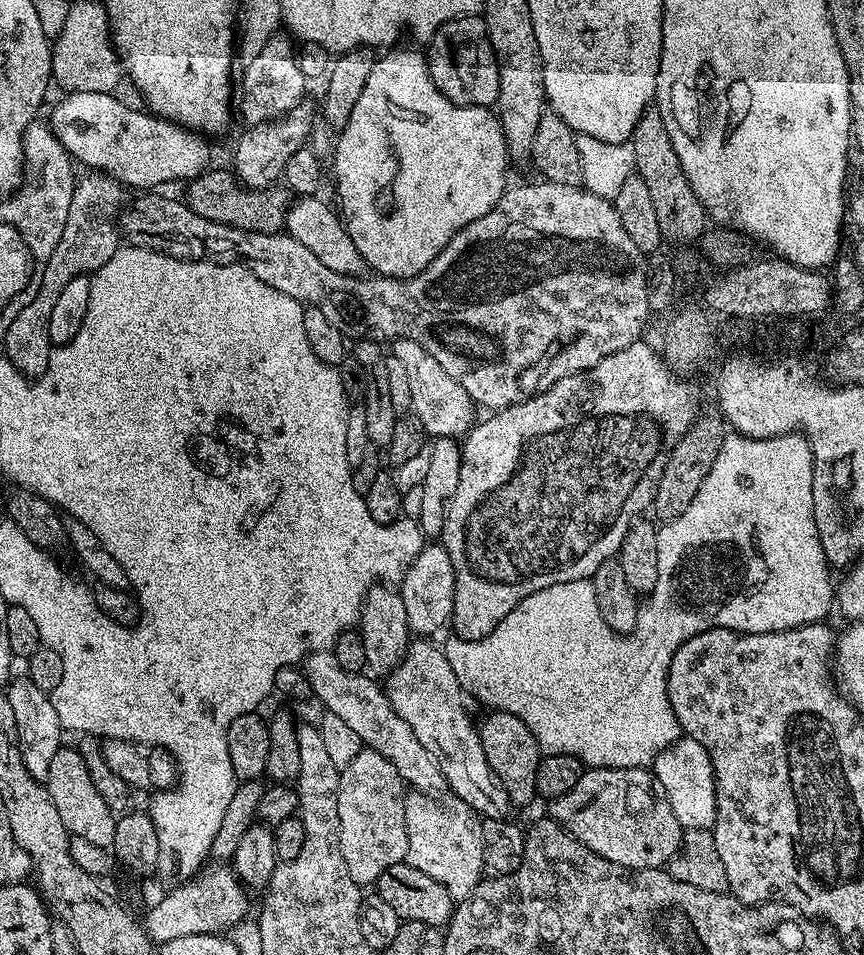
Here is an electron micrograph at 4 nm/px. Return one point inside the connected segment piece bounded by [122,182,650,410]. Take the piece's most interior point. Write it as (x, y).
(546, 284)

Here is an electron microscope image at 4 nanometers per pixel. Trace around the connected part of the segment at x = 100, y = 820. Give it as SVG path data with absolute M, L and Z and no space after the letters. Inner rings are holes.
M61 746L58 754L54 754L53 760L50 761L46 787L66 830L72 836L86 838L86 842L99 848L111 849L118 816L110 810L110 806L106 806L106 802L102 802L102 794L98 794L94 787L90 770L86 770L86 762L82 762L79 747Z

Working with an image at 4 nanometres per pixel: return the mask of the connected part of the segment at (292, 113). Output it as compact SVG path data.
M302 102L297 108L291 108L283 118L251 125L247 131L236 144L234 175L237 181L249 190L275 185L281 179L287 159L299 148L305 147L313 135L312 108L308 102Z

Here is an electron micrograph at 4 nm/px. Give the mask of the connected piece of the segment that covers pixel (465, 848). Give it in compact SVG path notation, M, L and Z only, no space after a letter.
M409 791L404 798L406 810L406 834L408 835L408 854L406 863L414 870L422 870L422 874L430 874L434 882L442 882L453 902L465 900L485 875L484 843L482 842L482 820L473 808L466 807L461 800L455 798L437 798L424 792Z

